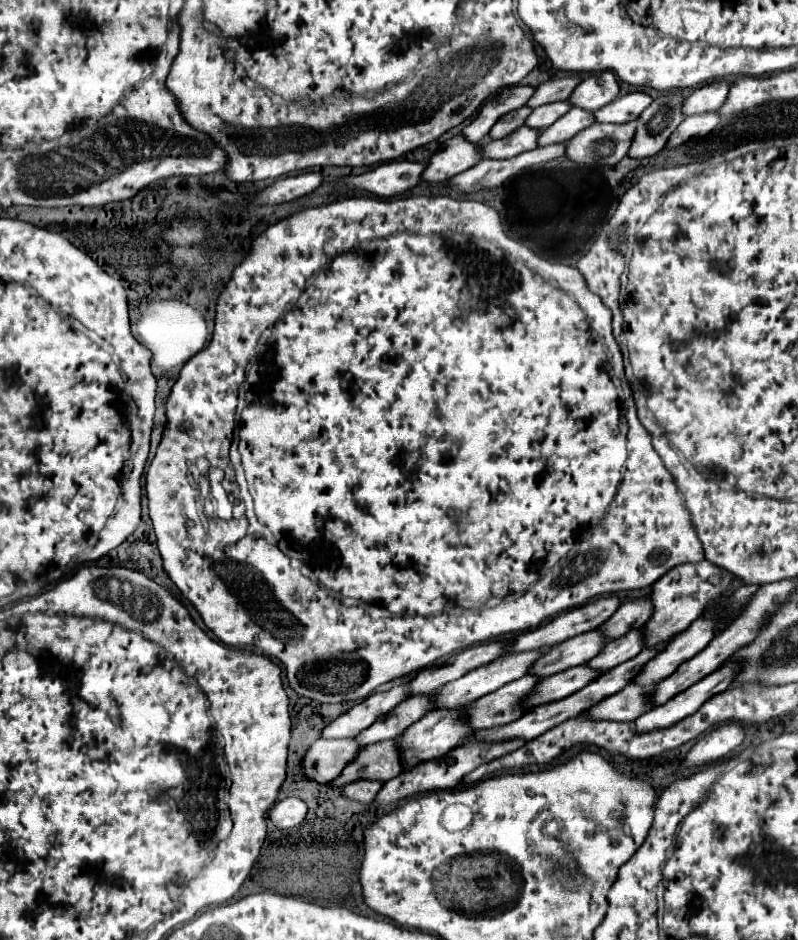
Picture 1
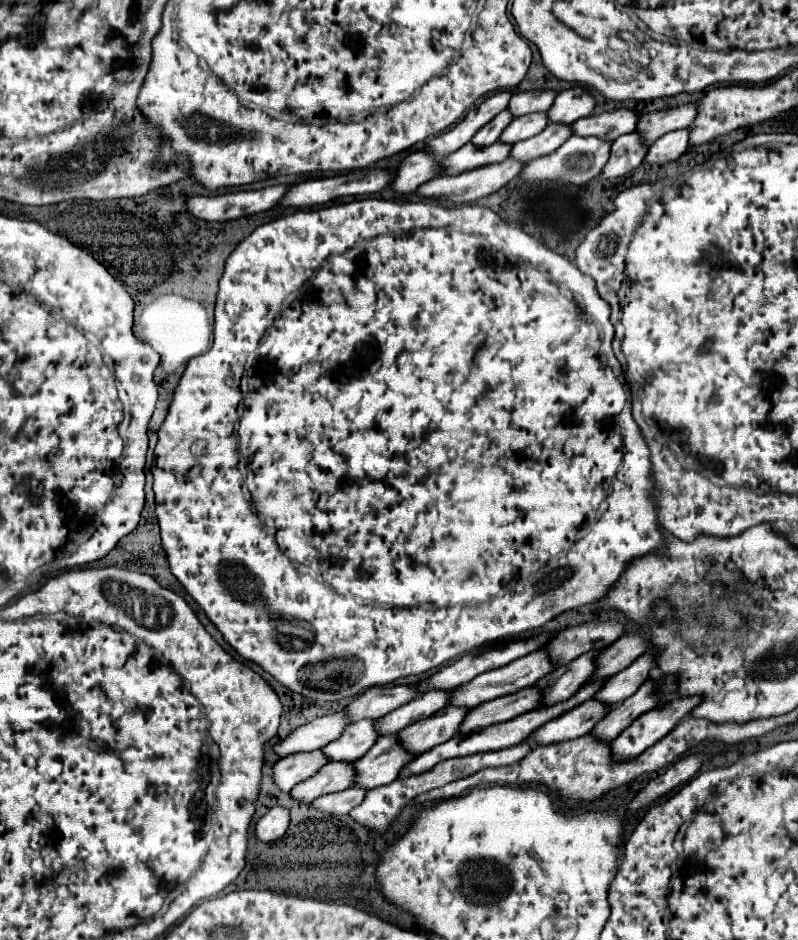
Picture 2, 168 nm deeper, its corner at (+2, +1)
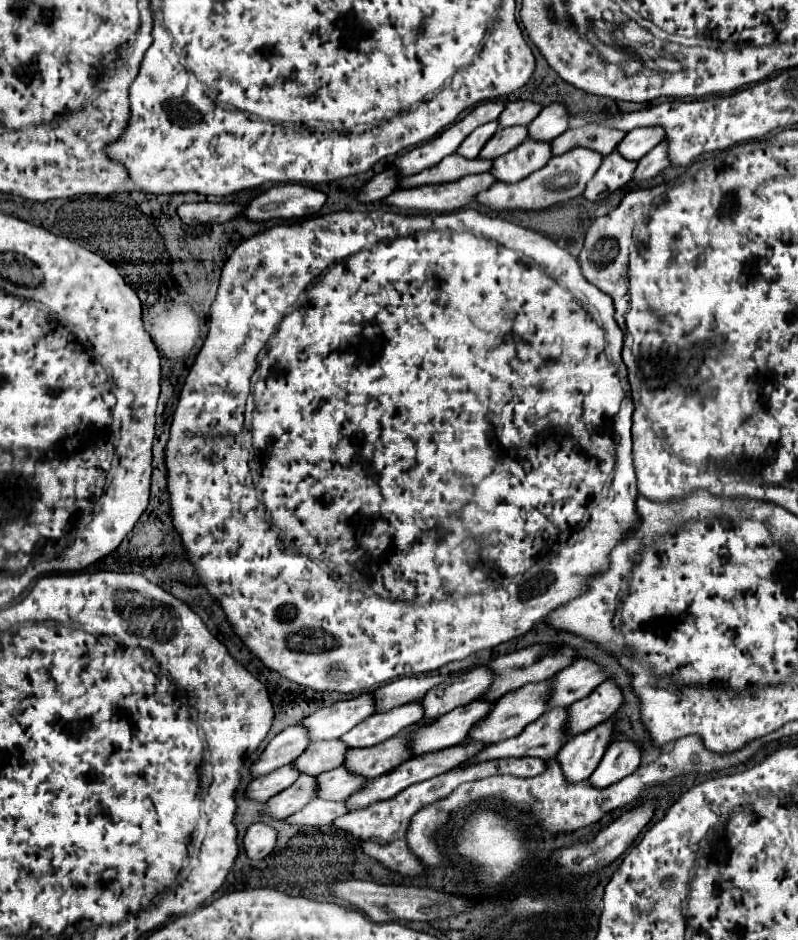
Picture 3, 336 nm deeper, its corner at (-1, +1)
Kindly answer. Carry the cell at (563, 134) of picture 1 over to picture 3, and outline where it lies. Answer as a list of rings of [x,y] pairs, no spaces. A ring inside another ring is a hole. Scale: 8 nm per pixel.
[[[525,139],[519,147],[493,161],[489,173],[501,183],[517,183],[551,159],[551,143]]]

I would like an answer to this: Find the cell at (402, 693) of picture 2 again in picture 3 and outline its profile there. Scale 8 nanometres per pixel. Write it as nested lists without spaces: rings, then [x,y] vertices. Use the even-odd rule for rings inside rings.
[[[367,693],[355,699],[339,701],[333,707],[317,709],[309,717],[305,717],[301,725],[307,729],[307,735],[313,741],[329,741],[329,739],[339,739],[343,733],[351,731],[371,713],[375,713],[375,701],[373,695]]]

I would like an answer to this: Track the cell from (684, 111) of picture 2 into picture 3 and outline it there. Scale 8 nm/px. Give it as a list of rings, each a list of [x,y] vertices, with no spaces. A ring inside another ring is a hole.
[[[641,127],[641,129],[633,129],[631,133],[627,133],[615,149],[621,157],[631,159],[631,161],[639,161],[661,139],[663,139],[663,129],[661,127],[653,127],[653,129],[651,127]]]

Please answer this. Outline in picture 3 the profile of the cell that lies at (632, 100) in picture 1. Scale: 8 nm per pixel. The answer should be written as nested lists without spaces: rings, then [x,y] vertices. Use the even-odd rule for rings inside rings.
[[[587,123],[585,127],[579,127],[579,129],[567,129],[555,141],[551,141],[551,149],[553,149],[553,155],[561,155],[561,153],[567,153],[567,149],[587,147],[605,157],[607,153],[613,153],[613,149],[623,137],[625,133],[611,129],[607,125]]]

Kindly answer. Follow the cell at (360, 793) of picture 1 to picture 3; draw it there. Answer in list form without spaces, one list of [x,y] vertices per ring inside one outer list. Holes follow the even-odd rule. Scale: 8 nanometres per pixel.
[[[313,799],[311,803],[307,803],[301,811],[297,811],[295,815],[287,817],[285,821],[289,825],[303,825],[303,827],[323,827],[329,825],[333,819],[337,819],[339,815],[347,813],[347,807],[343,801],[335,803],[335,801],[323,801],[323,799]]]

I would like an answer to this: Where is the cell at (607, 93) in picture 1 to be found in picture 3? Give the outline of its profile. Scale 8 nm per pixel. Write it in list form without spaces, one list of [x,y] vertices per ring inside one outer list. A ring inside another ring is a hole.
[[[559,103],[543,107],[541,113],[527,125],[529,137],[535,141],[553,141],[567,129],[567,109]]]

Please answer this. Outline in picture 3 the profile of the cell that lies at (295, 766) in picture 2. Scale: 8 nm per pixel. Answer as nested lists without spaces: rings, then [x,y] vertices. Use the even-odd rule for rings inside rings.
[[[289,763],[289,765],[281,767],[281,769],[275,769],[275,771],[269,773],[269,775],[263,775],[263,777],[253,779],[253,783],[247,785],[245,795],[247,795],[247,799],[251,799],[251,801],[263,803],[263,801],[271,799],[275,793],[283,791],[287,785],[293,785],[297,777],[299,777],[299,773],[295,771],[293,763]]]

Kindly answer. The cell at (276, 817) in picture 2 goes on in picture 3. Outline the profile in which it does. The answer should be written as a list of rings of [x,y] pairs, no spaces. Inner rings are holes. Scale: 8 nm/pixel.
[[[253,823],[245,837],[243,837],[243,849],[249,859],[263,859],[269,855],[275,847],[277,831],[265,823]]]

